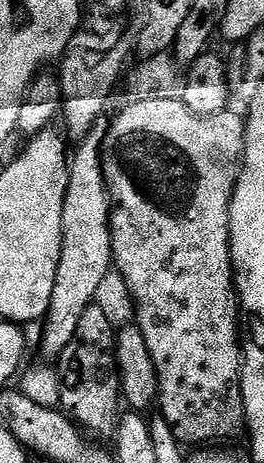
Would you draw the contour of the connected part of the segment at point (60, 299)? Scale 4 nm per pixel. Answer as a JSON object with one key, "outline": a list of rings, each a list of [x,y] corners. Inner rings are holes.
{"outline":[[[99,120],[95,123],[90,131],[83,139],[78,143],[79,146],[69,158],[69,184],[67,185],[67,191],[65,192],[65,204],[63,205],[63,211],[61,212],[61,232],[63,233],[63,243],[61,244],[61,260],[57,264],[57,280],[53,280],[53,296],[49,300],[49,308],[47,309],[47,317],[42,319],[41,327],[43,326],[43,350],[51,356],[57,356],[65,349],[68,344],[73,340],[73,332],[77,332],[77,324],[81,321],[81,316],[85,316],[85,308],[89,308],[96,301],[95,298],[99,294],[99,289],[103,286],[103,281],[107,278],[107,273],[112,273],[113,259],[111,257],[111,197],[107,195],[107,185],[103,179],[103,141],[107,135],[108,123],[103,120]]]}

